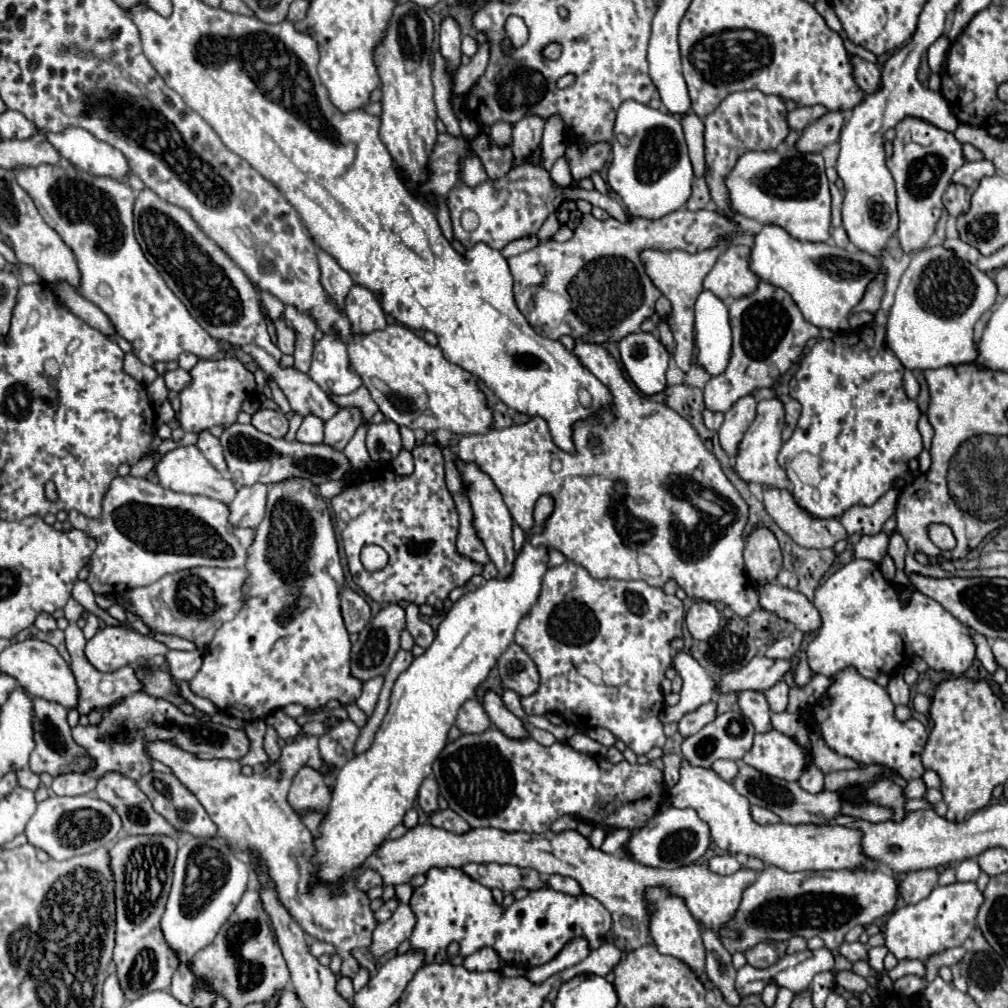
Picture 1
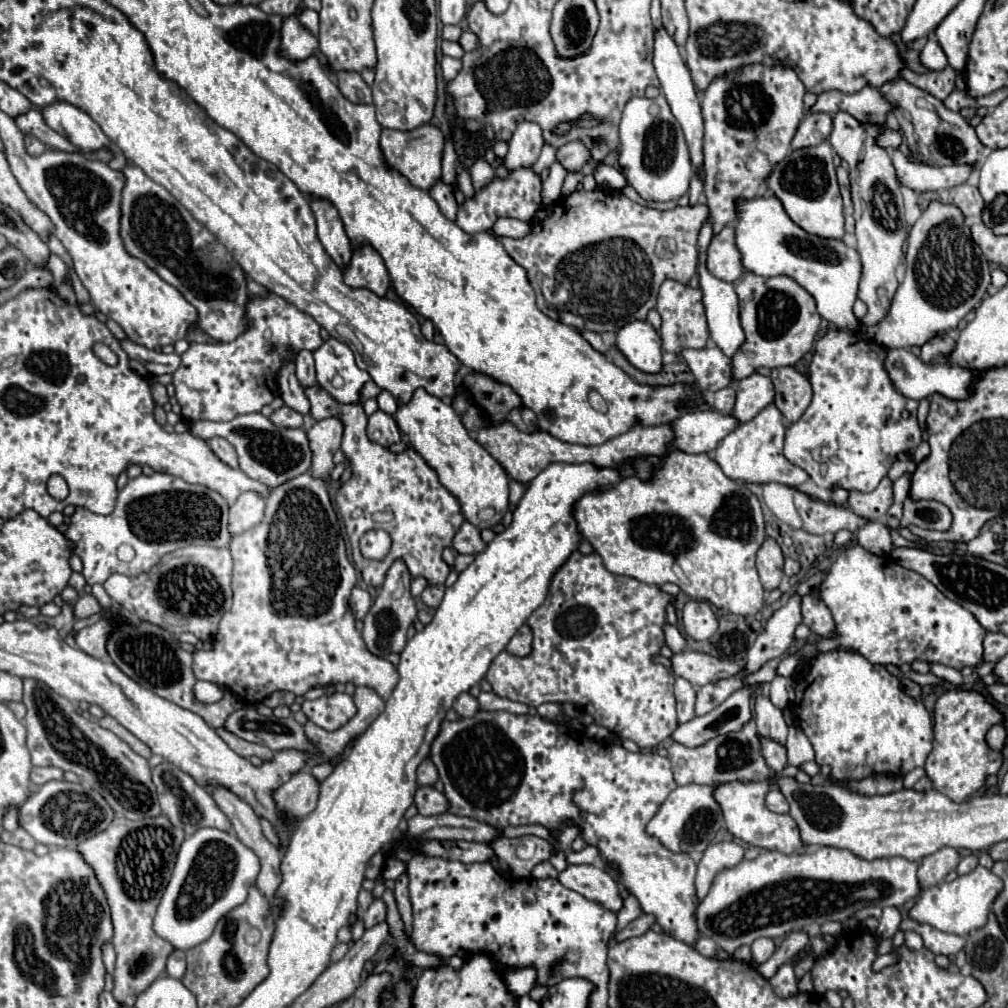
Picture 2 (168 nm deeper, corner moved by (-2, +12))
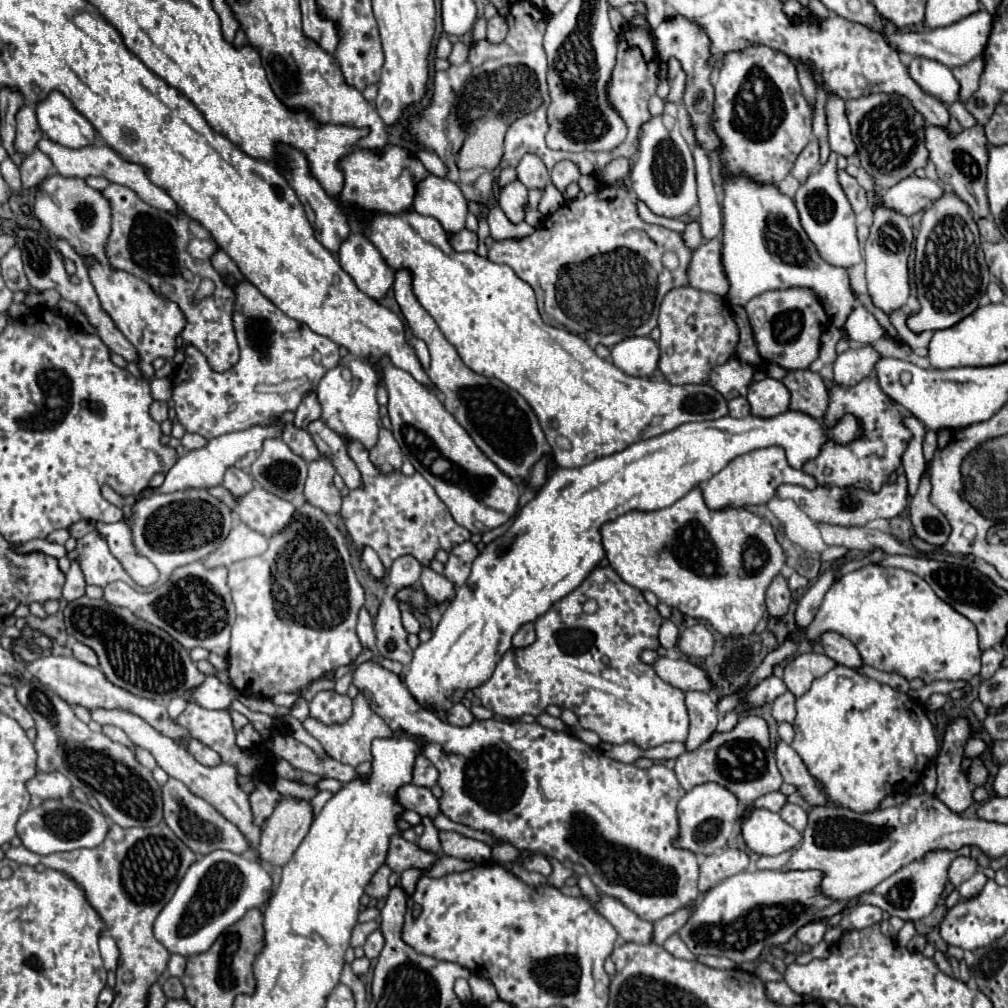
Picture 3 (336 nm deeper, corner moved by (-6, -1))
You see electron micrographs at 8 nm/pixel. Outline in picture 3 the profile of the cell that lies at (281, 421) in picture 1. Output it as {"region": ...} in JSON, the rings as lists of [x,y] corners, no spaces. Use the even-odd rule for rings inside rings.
{"region":[[[286,424],[286,426],[284,426],[284,430],[282,430],[282,440],[284,440],[298,456],[302,456],[302,458],[308,460],[308,462],[312,462],[312,460],[316,460],[316,458],[320,456],[318,448],[316,448],[316,444],[314,444],[314,440],[312,440],[312,436],[310,436],[306,430],[302,430],[302,428],[294,428],[294,424]]]}

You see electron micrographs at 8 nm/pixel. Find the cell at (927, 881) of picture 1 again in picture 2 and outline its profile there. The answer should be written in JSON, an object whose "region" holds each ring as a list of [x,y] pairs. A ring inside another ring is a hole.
{"region":[[[942,847],[940,851],[924,857],[920,861],[918,869],[918,879],[922,887],[932,887],[944,881],[944,877],[956,869],[960,863],[960,853],[952,847]]]}

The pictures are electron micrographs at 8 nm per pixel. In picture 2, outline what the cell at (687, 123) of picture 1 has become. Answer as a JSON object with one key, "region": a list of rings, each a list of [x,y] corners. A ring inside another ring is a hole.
{"region":[[[698,173],[694,175],[694,179],[692,179],[692,183],[690,183],[690,205],[696,205],[696,203],[700,203],[700,197],[702,197],[702,193],[704,193],[704,183],[702,183],[702,179],[698,177]]]}

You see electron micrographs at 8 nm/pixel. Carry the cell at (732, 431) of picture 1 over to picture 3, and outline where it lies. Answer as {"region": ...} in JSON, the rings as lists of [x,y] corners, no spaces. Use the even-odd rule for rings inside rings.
{"region":[[[764,378],[760,382],[752,382],[746,400],[750,404],[752,416],[774,418],[774,416],[788,410],[790,394],[782,382],[772,380],[772,378]]]}

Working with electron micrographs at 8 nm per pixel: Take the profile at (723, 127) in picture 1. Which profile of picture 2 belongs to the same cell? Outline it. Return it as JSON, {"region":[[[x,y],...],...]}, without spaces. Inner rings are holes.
{"region":[[[752,63],[716,77],[704,97],[702,97],[702,117],[704,117],[704,193],[712,213],[714,233],[718,233],[728,221],[734,221],[734,199],[754,197],[760,193],[762,185],[774,171],[778,163],[784,161],[790,149],[790,141],[804,117],[802,97],[806,89],[798,79],[796,71],[784,65],[764,65]]]}

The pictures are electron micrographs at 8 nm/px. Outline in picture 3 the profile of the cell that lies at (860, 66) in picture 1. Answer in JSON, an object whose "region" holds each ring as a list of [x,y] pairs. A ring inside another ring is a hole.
{"region":[[[926,124],[924,128],[926,148],[930,152],[930,162],[936,166],[938,178],[956,192],[960,200],[964,200],[976,218],[990,216],[988,198],[986,198],[986,164],[988,164],[988,140],[984,136],[984,128],[978,124],[970,130],[962,130],[952,136],[948,128]]]}

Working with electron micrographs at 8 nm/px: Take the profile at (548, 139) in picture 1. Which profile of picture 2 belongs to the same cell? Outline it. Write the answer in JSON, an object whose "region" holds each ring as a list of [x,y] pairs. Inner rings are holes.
{"region":[[[544,145],[544,149],[542,149],[542,153],[540,153],[540,157],[538,157],[538,161],[534,163],[534,173],[542,173],[544,169],[548,169],[552,163],[556,161],[556,149],[554,147],[550,147],[550,145]]]}

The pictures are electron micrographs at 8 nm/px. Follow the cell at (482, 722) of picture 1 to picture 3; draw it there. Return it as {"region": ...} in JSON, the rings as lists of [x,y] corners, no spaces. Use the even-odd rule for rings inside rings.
{"region":[[[454,704],[448,712],[448,722],[454,726],[470,726],[476,718],[464,704]]]}

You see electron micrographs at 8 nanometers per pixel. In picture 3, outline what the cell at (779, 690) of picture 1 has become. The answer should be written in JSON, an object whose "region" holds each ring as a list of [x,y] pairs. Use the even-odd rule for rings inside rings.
{"region":[[[784,692],[772,702],[772,716],[778,722],[792,722],[796,718],[796,696],[792,692]]]}

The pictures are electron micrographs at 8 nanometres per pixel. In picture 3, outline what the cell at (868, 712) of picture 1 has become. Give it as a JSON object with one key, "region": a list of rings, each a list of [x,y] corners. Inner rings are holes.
{"region":[[[836,666],[828,674],[814,680],[810,690],[796,700],[796,710],[796,736],[792,748],[806,764],[808,772],[826,784],[826,794],[836,804],[856,812],[874,812],[878,810],[882,798],[908,792],[922,780],[926,766],[938,756],[938,742],[932,722],[918,702],[914,702],[908,694],[880,684],[846,666]]]}

